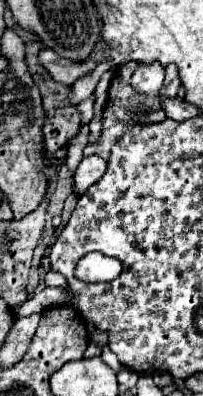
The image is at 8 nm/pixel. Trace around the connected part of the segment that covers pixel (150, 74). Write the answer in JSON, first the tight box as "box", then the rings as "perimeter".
{"box":[132,62,164,96],"perimeter":[[[158,62],[150,66],[140,64],[132,76],[132,88],[146,96],[160,96],[162,80],[164,80],[164,70]]]}

